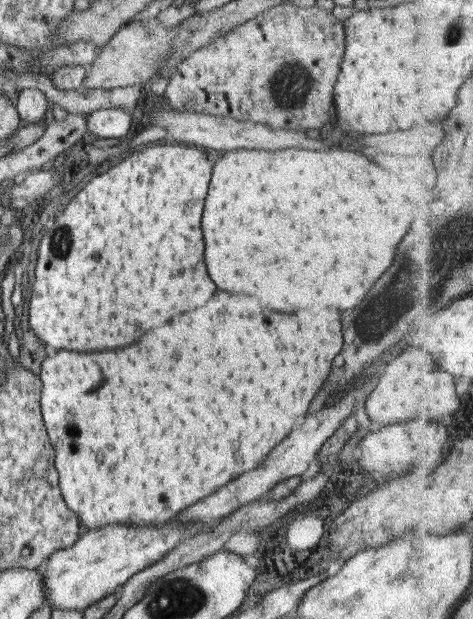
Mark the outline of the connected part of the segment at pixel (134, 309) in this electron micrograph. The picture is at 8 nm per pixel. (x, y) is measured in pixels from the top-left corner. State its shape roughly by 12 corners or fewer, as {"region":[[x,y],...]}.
{"region":[[193,146],[73,192],[29,307],[54,349],[136,341],[216,291]]}

